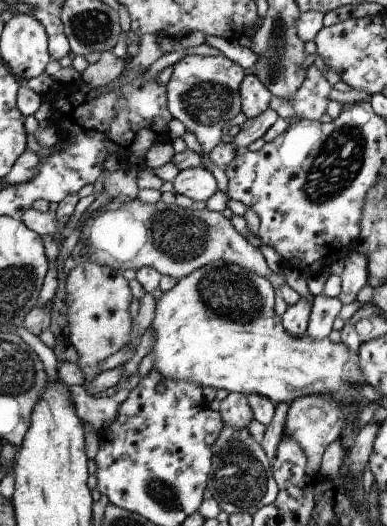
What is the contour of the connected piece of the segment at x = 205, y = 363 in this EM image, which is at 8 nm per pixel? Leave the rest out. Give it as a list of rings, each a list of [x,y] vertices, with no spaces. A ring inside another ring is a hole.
[[[213,260],[205,267],[196,269],[193,273],[182,277],[174,288],[165,292],[162,298],[156,301],[156,313],[152,321],[155,328],[155,337],[157,337],[154,348],[151,350],[155,353],[153,370],[157,370],[165,380],[189,380],[202,385],[203,388],[209,385],[209,387],[215,387],[215,389],[228,389],[230,392],[239,392],[245,395],[254,393],[267,397],[274,404],[279,402],[291,403],[297,398],[320,394],[331,396],[343,408],[346,406],[351,408],[352,404],[363,402],[365,398],[362,396],[360,388],[369,384],[366,383],[365,376],[362,375],[358,352],[351,351],[341,340],[338,343],[331,341],[328,337],[316,340],[307,333],[300,336],[290,336],[290,333],[283,327],[282,316],[275,312],[275,297],[273,286],[267,278],[251,273],[242,265],[225,260]]]

